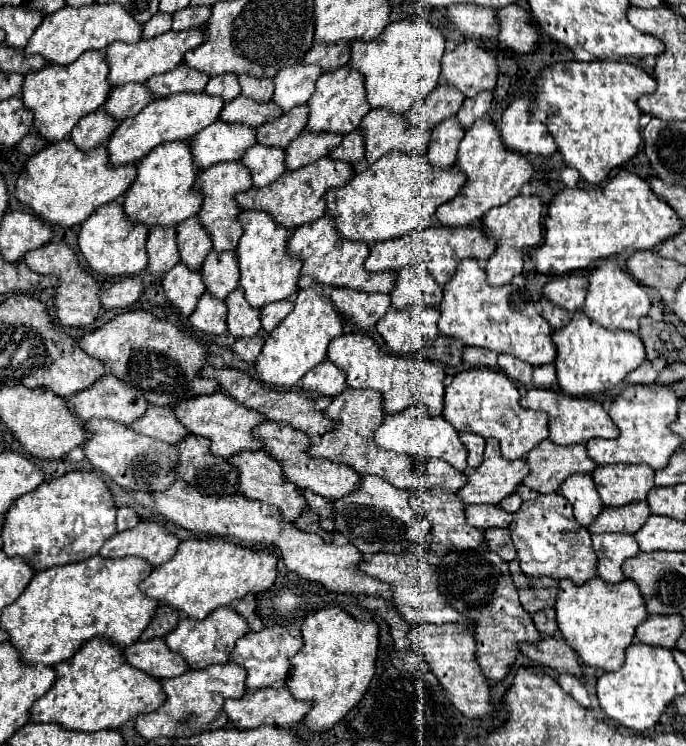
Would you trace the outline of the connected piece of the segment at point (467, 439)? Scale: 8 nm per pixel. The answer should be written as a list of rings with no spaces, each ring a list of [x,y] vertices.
[[[459,433],[459,439],[469,451],[469,457],[467,457],[469,467],[477,467],[477,463],[481,463],[481,455],[483,455],[483,449],[485,449],[485,439],[475,435],[475,433]]]

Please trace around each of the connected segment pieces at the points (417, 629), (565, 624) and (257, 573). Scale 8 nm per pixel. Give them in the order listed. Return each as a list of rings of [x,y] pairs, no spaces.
[[[421,623],[415,625],[409,633],[409,641],[413,643],[413,649],[423,655],[423,659],[429,663],[431,673],[441,683],[447,699],[467,717],[487,717],[493,713],[493,707],[489,705],[489,689],[487,679],[481,675],[477,661],[475,661],[475,643],[473,643],[473,631],[461,623],[445,623],[445,625],[433,625],[433,623]]]
[[[593,577],[583,585],[573,585],[569,579],[561,579],[555,611],[559,633],[569,647],[585,665],[603,671],[617,671],[621,667],[623,651],[633,643],[635,627],[647,617],[643,597],[633,581],[607,583],[599,577]]]
[[[187,539],[179,543],[177,553],[163,565],[155,567],[141,583],[141,591],[167,603],[193,619],[205,619],[213,609],[237,603],[247,593],[271,589],[277,577],[277,555],[269,551],[253,551],[227,539]]]

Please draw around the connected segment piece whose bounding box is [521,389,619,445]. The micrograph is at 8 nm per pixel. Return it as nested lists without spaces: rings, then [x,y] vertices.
[[[529,389],[527,395],[521,399],[521,405],[525,409],[545,411],[549,415],[549,439],[557,445],[573,445],[573,443],[587,443],[593,437],[603,439],[615,439],[619,435],[619,429],[609,419],[601,403],[585,397],[569,397],[565,393],[547,391],[547,389]]]

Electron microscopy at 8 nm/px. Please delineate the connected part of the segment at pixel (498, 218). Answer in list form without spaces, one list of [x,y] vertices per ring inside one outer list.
[[[517,195],[509,203],[493,207],[483,217],[483,229],[489,239],[497,241],[497,251],[487,259],[485,273],[489,285],[505,285],[513,275],[523,271],[523,249],[541,243],[541,201],[533,195]]]

